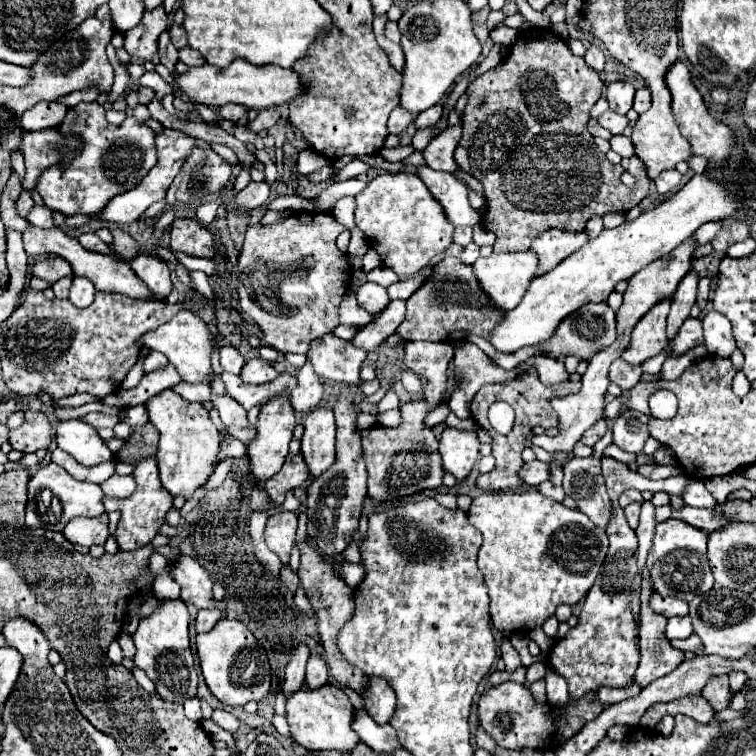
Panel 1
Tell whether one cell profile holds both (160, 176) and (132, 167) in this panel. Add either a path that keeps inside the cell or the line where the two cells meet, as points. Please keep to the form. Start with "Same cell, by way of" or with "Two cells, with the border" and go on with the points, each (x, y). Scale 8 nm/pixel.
Two cells, with the border (101, 212), (101, 209), (109, 201), (140, 184), (148, 175), (148, 172), (151, 172), (151, 169), (158, 163), (155, 143), (157, 135)

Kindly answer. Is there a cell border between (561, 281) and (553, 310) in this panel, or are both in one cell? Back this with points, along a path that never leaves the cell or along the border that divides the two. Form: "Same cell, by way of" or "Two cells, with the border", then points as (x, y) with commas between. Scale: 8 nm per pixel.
Same cell, by way of (558, 295)

